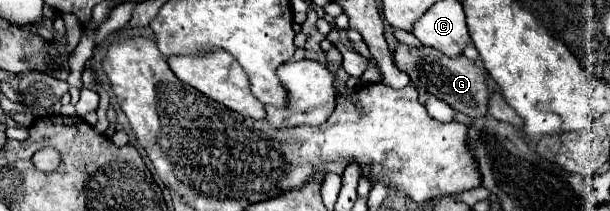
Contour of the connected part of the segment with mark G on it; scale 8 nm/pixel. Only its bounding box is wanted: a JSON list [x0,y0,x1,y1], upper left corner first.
[393,45,491,117]

